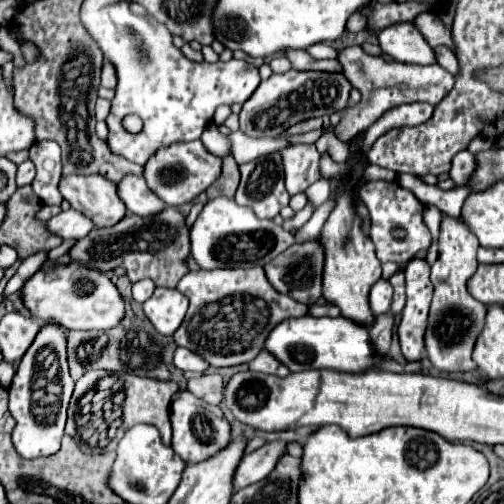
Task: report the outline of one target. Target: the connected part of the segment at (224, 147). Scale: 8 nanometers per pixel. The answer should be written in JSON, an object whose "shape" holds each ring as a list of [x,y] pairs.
{"shape":[[[210,124],[210,126],[204,130],[204,134],[202,134],[200,140],[202,140],[202,144],[204,144],[212,154],[216,154],[216,156],[220,156],[220,158],[226,156],[228,150],[230,150],[228,138],[218,132],[218,126],[216,126],[216,124]]]}

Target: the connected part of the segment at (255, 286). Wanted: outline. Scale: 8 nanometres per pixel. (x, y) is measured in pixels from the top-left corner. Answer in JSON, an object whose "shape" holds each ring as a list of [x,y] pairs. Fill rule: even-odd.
{"shape":[[[262,266],[256,268],[238,268],[238,270],[198,270],[198,272],[188,272],[176,286],[184,296],[190,300],[190,308],[186,312],[184,322],[180,328],[174,332],[174,342],[178,346],[184,346],[196,354],[200,354],[206,362],[210,362],[214,368],[224,368],[224,366],[238,366],[238,364],[248,364],[256,354],[262,352],[264,340],[268,332],[282,320],[286,318],[300,318],[308,312],[306,304],[300,304],[286,294],[280,294],[264,274]]]}

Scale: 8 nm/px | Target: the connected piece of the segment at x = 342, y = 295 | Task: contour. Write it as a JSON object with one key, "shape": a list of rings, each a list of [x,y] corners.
{"shape":[[[354,152],[350,156],[348,164],[336,164],[330,160],[330,156],[326,156],[326,154],[322,156],[322,166],[320,166],[322,176],[332,176],[332,190],[338,194],[338,204],[322,228],[322,246],[326,252],[322,296],[328,304],[338,306],[340,314],[344,318],[356,320],[356,324],[362,324],[362,326],[370,326],[374,314],[370,310],[368,294],[370,294],[370,286],[374,286],[382,276],[382,264],[376,258],[372,240],[368,236],[364,236],[364,232],[360,228],[362,220],[358,218],[358,214],[354,210],[354,202],[352,202],[354,182],[350,182],[342,190],[342,178],[352,170],[352,166],[356,166],[356,162],[358,162],[358,156]]]}

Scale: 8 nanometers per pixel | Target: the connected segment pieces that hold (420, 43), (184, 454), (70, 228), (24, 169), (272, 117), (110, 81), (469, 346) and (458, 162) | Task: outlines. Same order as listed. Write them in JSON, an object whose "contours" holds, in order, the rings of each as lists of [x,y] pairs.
{"contours":[[[[410,22],[388,26],[386,30],[378,34],[378,42],[382,50],[388,56],[392,56],[396,62],[406,62],[406,64],[434,64],[436,62],[434,48],[424,40],[422,32]]],[[[178,390],[172,398],[172,408],[170,408],[170,422],[172,422],[172,448],[174,452],[186,462],[202,462],[210,458],[212,454],[220,452],[228,442],[230,442],[230,424],[224,418],[222,410],[218,406],[212,406],[194,394],[190,390]]],[[[70,208],[68,212],[60,212],[58,216],[50,218],[50,220],[46,222],[46,226],[48,226],[48,230],[50,230],[52,234],[62,236],[64,240],[66,240],[66,238],[76,238],[76,240],[80,240],[80,238],[84,238],[84,236],[94,228],[94,224],[92,224],[90,218],[86,218],[84,214],[72,210],[72,208]]],[[[30,160],[22,162],[22,164],[18,166],[18,172],[16,172],[16,184],[18,184],[18,186],[32,184],[32,180],[34,180],[34,174],[36,174],[36,170],[34,170],[34,164],[32,164]]],[[[290,70],[286,74],[272,74],[268,80],[262,80],[256,92],[244,102],[240,110],[240,130],[252,138],[270,138],[278,136],[290,126],[304,122],[314,116],[330,116],[342,112],[348,104],[348,94],[352,86],[344,74],[328,72],[300,72]]],[[[104,62],[104,68],[102,68],[101,72],[100,86],[106,88],[114,88],[114,86],[116,86],[116,70],[114,70],[114,66],[108,64],[108,62]]],[[[442,216],[440,240],[438,240],[438,260],[432,266],[432,282],[434,282],[434,300],[430,306],[428,330],[426,330],[426,356],[430,362],[444,372],[474,372],[478,366],[472,360],[474,342],[484,328],[486,306],[480,304],[466,288],[468,278],[476,272],[476,236],[460,218]]],[[[468,150],[456,154],[456,158],[452,158],[452,168],[450,168],[450,178],[454,180],[454,184],[462,186],[470,178],[474,166],[476,166],[474,156]]]]}

